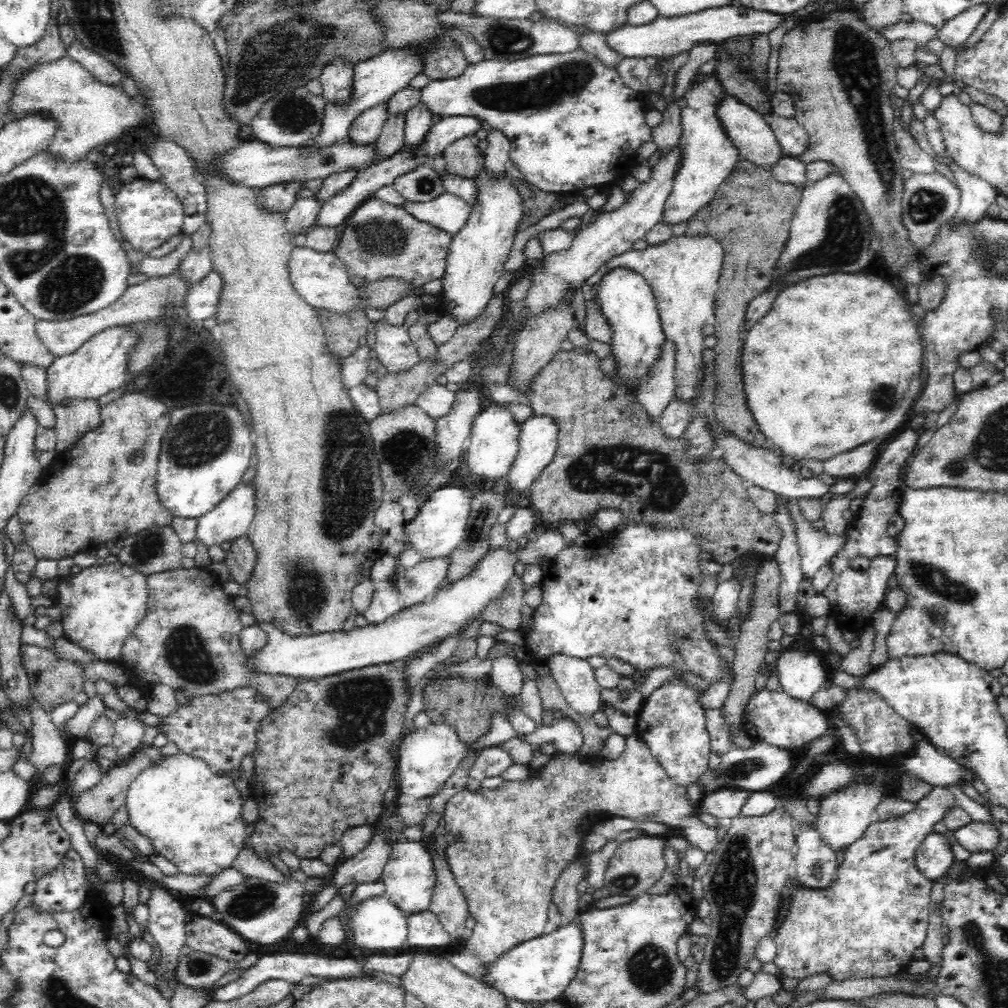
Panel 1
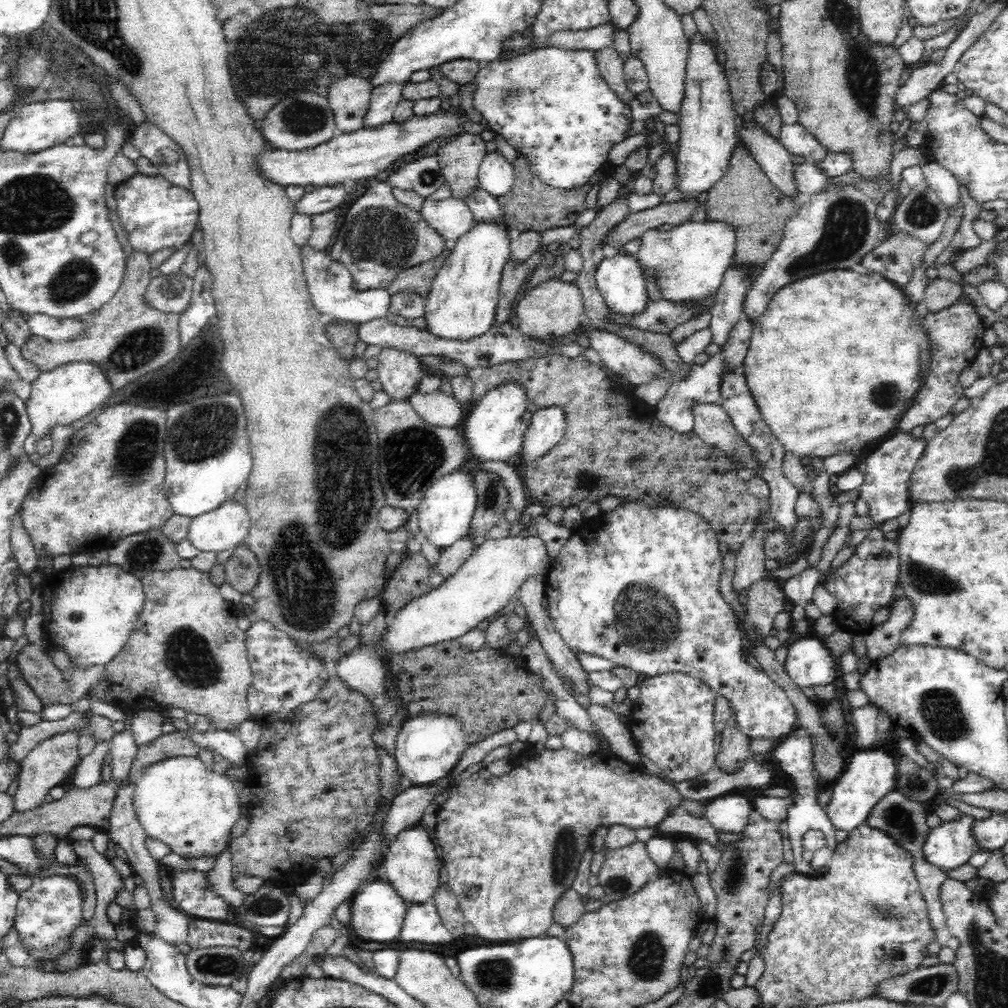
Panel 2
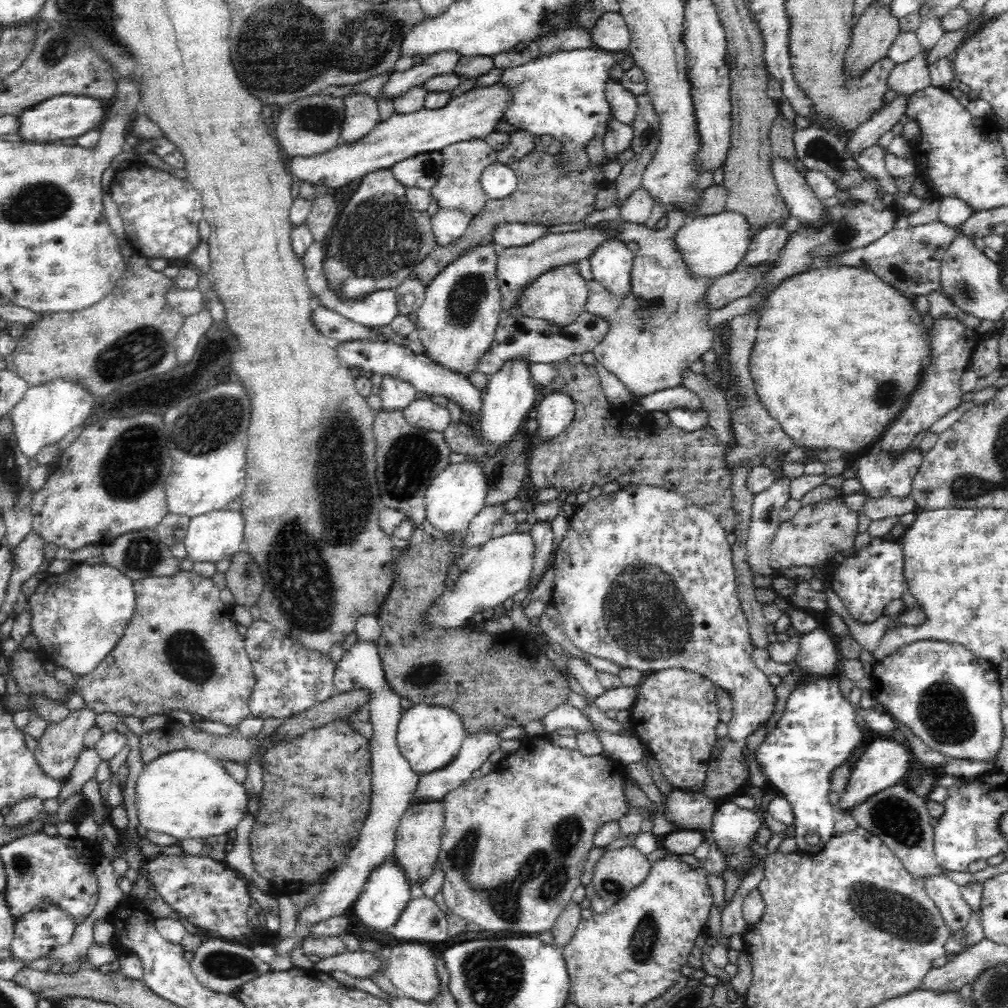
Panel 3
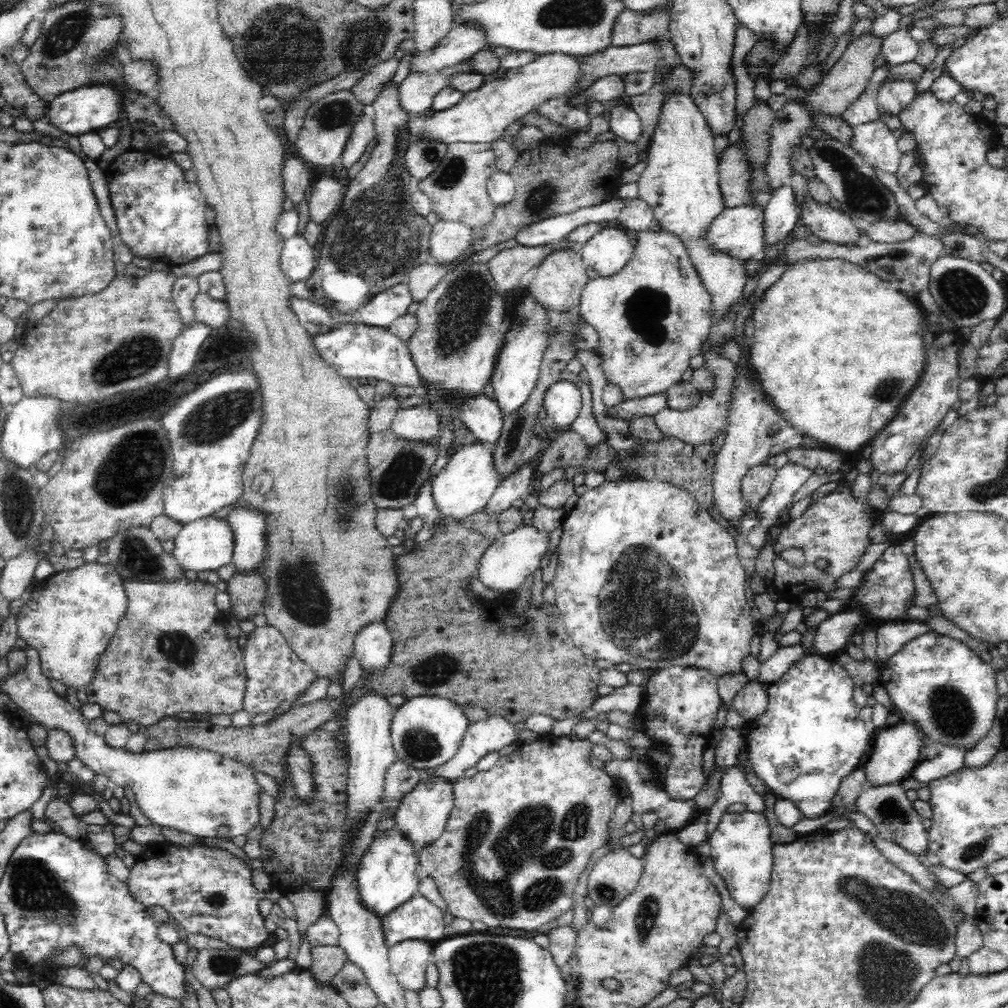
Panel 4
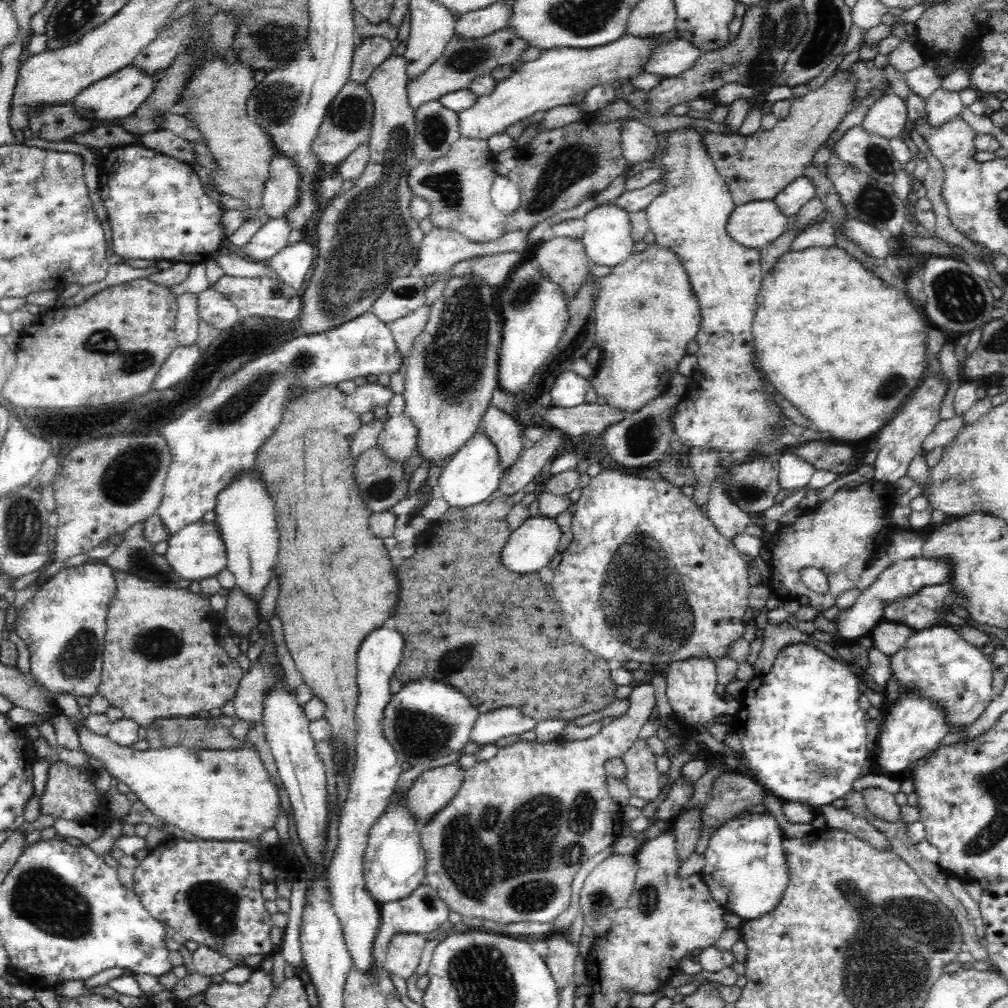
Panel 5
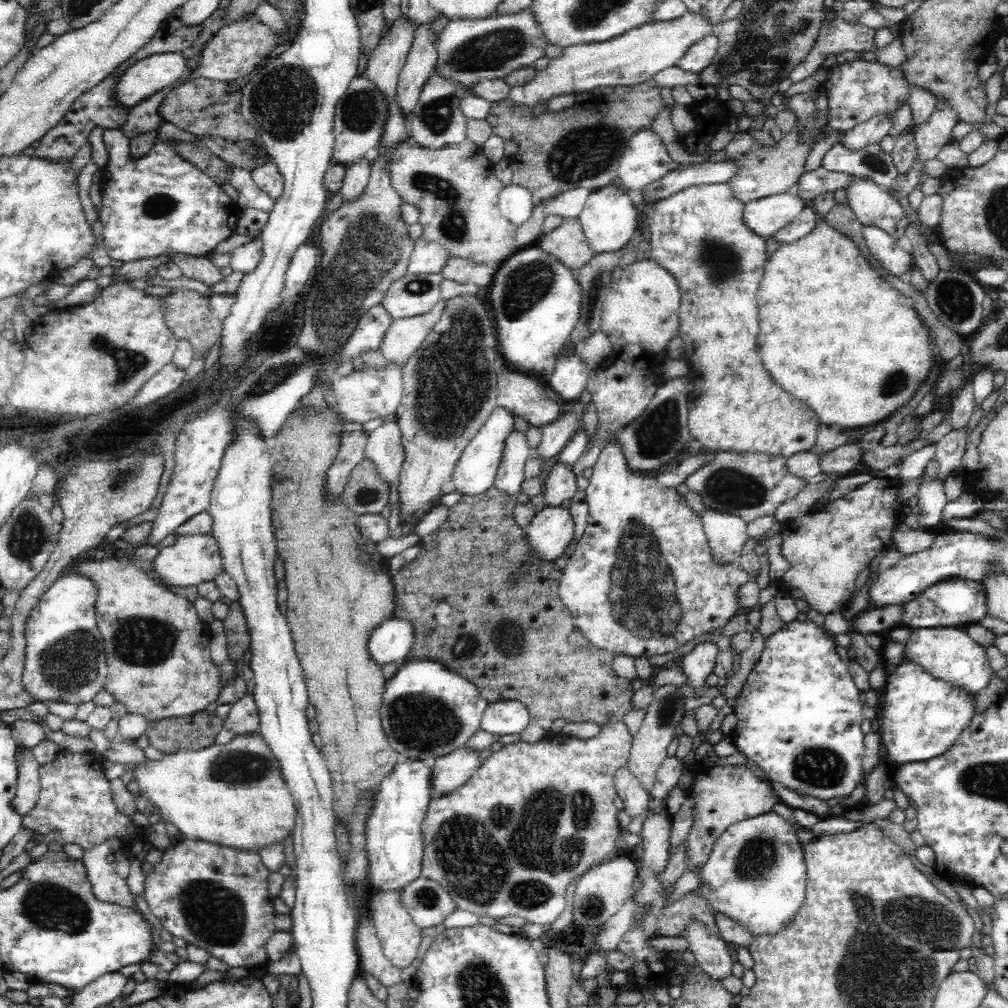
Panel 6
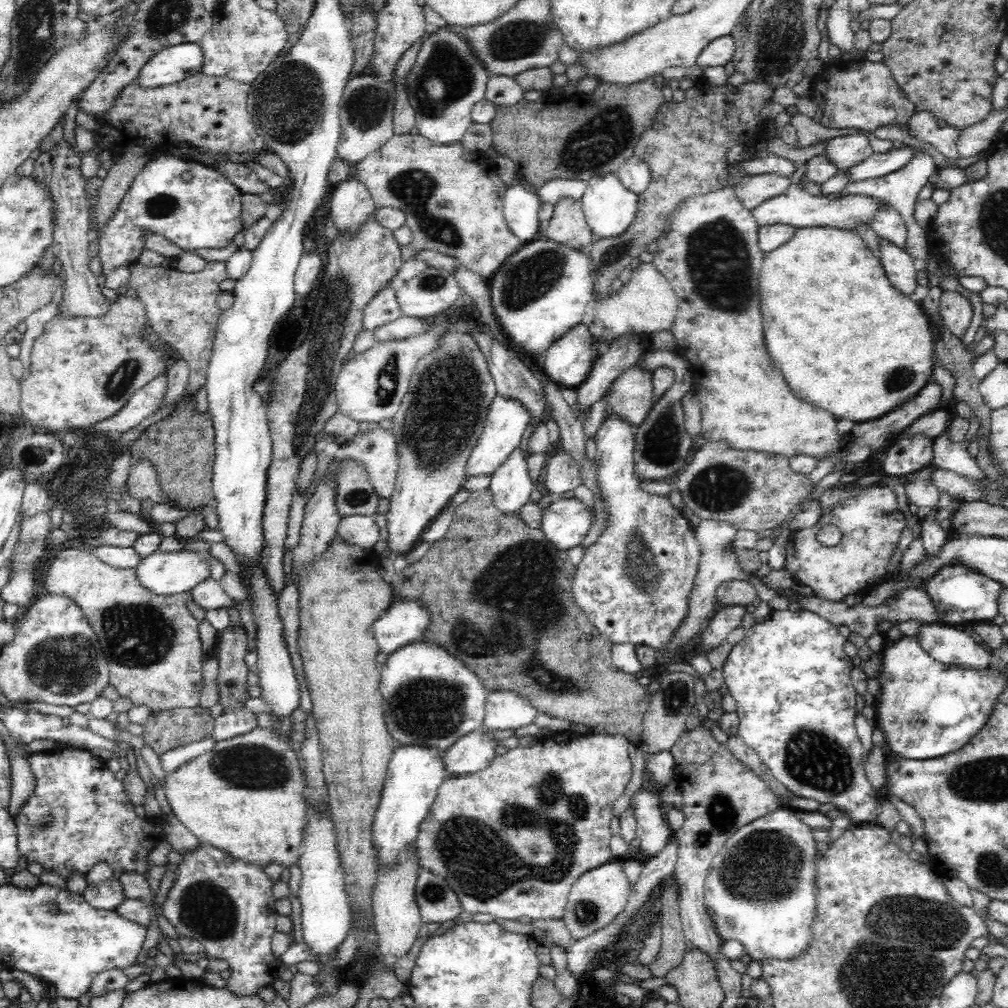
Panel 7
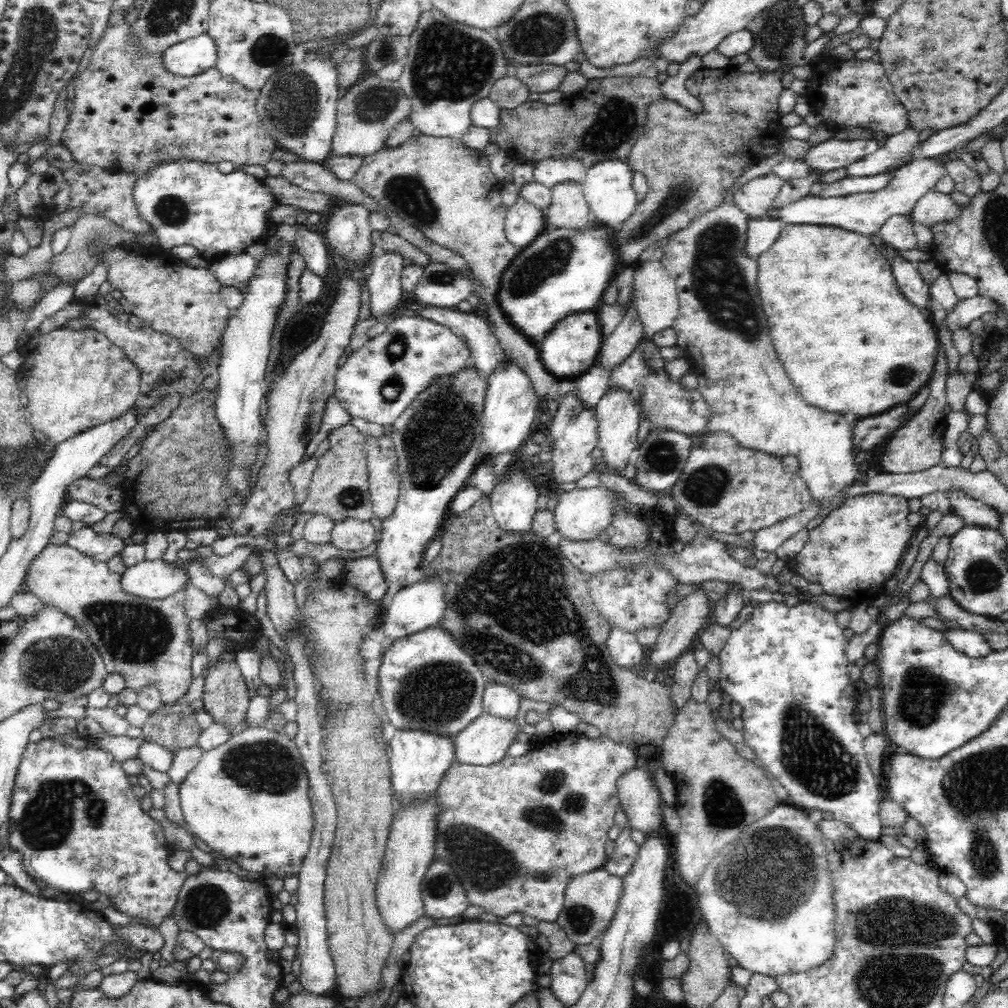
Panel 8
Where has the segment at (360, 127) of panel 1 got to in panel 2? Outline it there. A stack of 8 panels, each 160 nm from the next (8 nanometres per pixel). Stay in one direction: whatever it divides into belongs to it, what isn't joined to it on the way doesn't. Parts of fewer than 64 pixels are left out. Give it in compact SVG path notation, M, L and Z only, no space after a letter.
M390 82L374 88L370 97L370 106L367 108L364 126L378 126L393 120L394 108L403 99L402 92L406 83Z

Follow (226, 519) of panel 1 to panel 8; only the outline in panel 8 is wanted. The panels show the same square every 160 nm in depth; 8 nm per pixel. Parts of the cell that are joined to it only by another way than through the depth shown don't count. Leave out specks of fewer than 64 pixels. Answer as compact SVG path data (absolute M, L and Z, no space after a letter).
M161 559L143 561L125 570L121 575L120 586L129 595L163 599L189 584L188 577L184 566L177 568L174 563L165 564Z

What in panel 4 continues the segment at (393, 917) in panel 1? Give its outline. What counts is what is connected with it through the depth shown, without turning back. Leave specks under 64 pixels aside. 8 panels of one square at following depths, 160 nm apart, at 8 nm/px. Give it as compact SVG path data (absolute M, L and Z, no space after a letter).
M395 826L382 832L378 830L374 836L356 868L357 883L364 907L372 911L376 917L382 918L415 895L420 884L420 877L417 875L420 864L418 850Z

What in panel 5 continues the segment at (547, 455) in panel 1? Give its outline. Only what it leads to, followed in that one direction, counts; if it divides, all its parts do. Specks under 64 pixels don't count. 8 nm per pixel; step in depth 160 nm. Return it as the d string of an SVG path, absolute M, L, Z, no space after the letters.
M572 369L563 371L552 385L550 403L562 408L578 406L584 402L588 387L590 385L587 377L576 374Z

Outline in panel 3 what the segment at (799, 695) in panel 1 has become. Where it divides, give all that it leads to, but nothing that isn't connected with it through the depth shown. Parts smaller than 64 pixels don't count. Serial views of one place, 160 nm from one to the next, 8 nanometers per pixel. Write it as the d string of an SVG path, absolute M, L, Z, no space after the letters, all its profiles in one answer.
M823 623L814 630L803 633L800 639L800 649L795 658L802 670L802 675L811 677L828 677L838 673L839 650L835 638Z

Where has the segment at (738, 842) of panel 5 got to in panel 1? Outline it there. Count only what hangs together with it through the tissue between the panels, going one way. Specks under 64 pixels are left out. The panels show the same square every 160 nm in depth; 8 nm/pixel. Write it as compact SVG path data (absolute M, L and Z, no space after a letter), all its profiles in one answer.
M720 789L702 797L699 810L712 814L714 818L736 818L750 794L747 790Z

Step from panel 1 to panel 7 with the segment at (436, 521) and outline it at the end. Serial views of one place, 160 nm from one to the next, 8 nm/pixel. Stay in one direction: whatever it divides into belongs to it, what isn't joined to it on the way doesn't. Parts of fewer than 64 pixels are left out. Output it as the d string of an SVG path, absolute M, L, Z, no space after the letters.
M499 392L488 408L487 422L482 435L472 450L472 455L468 460L465 474L467 479L473 476L493 475L493 473L508 459L508 456L520 445L526 427L530 425L531 414L528 409L515 398L506 398Z

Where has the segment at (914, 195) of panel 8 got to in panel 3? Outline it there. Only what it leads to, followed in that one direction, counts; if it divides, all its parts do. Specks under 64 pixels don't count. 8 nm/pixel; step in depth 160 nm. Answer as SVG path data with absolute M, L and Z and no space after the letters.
M725 210L718 214L696 217L694 220L686 221L674 235L673 242L682 253L692 278L708 277L715 279L736 270L740 261L744 260L744 255L753 239L753 235L749 233L749 230L750 224L744 215Z

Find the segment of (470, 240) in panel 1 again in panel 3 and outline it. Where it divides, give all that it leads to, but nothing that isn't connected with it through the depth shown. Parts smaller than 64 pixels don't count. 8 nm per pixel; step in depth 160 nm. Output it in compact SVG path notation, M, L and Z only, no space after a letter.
M472 247L457 259L453 259L427 284L423 303L416 310L416 314L414 336L418 337L422 344L423 351L420 354L432 359L436 365L456 371L466 378L478 371L478 365L484 362L483 356L493 343L498 323L505 315L501 303L501 290L498 290L494 248Z

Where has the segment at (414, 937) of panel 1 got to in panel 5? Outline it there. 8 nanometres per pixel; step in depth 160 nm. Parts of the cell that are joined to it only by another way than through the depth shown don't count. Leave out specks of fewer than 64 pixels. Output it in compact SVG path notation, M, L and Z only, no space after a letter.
M425 883L417 886L410 896L402 898L400 901L381 904L381 924L379 925L376 937L373 939L374 943L371 955L376 971L386 968L387 947L394 934L415 933L427 936L449 920L450 912L448 903L444 901L436 890L430 888Z

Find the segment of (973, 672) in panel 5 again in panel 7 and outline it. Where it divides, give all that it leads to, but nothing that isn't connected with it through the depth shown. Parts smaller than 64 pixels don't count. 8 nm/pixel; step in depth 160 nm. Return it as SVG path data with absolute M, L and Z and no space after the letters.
M939 622L922 625L917 637L925 652L942 665L964 665L972 669L989 666L991 655L982 642L951 625Z

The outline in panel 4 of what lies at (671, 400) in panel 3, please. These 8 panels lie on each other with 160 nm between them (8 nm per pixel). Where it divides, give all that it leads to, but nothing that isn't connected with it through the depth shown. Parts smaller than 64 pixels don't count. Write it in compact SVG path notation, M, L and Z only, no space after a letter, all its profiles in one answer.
M660 393L649 397L625 400L612 408L606 407L604 416L629 421L641 416L655 416L662 408L666 407L666 395Z

